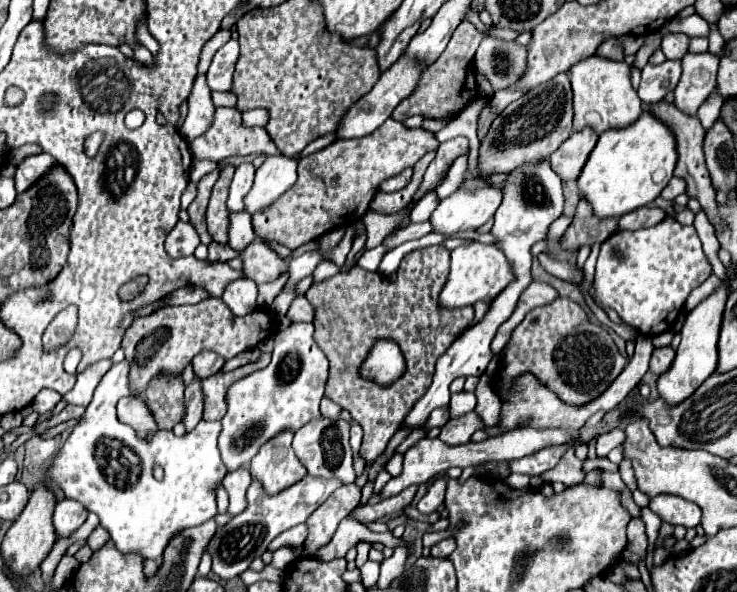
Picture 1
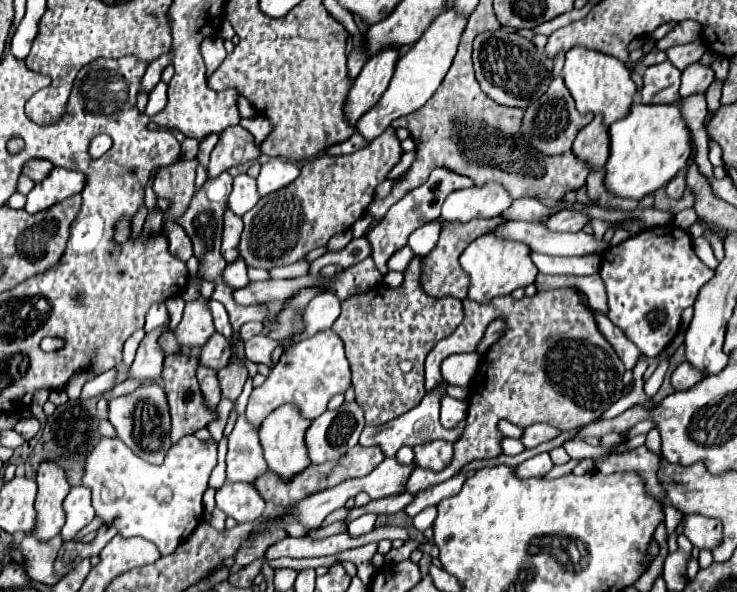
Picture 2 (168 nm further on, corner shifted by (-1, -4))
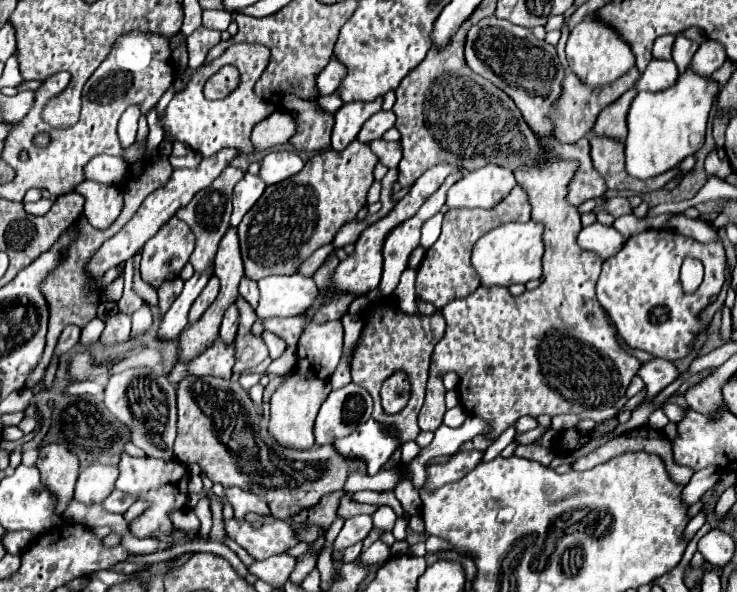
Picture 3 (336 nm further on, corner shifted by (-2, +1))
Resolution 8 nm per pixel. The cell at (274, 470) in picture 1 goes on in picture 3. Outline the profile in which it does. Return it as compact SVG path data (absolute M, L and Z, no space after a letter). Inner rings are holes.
M288 372L290 376L286 382L274 392L270 400L270 420L268 420L268 432L272 438L284 446L284 448L294 448L294 450L308 450L314 446L314 420L318 414L320 404L328 398L330 394L330 382L322 380L304 380Z

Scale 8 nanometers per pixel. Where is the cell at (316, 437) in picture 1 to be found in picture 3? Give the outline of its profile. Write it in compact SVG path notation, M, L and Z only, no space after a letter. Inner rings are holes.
M350 382L346 388L332 390L316 418L316 444L334 444L334 440L352 434L360 426L360 420L364 424L370 416L372 396L364 388Z

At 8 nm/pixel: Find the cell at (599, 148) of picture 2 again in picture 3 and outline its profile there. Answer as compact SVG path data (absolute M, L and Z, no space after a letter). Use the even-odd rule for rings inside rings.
M628 90L624 96L620 96L620 100L612 102L608 108L604 108L592 128L592 134L596 136L604 136L604 138L612 138L612 140L626 140L626 112L628 106L632 102L632 98L636 96L638 90Z

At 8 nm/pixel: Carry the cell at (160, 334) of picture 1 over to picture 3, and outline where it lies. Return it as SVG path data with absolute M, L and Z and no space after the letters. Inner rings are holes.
M212 276L210 282L206 284L206 288L202 290L202 294L194 300L194 304L192 304L192 308L190 308L190 314L188 314L188 324L194 324L194 322L206 312L206 308L208 308L208 306L214 302L214 298L218 296L218 288L220 288L218 278Z

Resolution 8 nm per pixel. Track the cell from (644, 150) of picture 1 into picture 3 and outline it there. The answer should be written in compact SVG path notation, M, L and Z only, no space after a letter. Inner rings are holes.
M690 70L680 74L678 82L662 92L638 92L628 110L626 172L632 178L648 180L676 168L688 154L696 154L704 146L706 122L718 84Z

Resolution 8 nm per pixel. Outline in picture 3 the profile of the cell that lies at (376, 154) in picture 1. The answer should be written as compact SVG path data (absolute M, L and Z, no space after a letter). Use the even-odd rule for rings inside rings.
M354 140L342 152L322 150L314 154L296 176L290 176L280 184L268 186L260 196L260 200L246 212L246 216L238 224L244 274L252 280L260 280L270 274L294 274L300 262L304 262L316 248L330 244L334 234L344 224L352 222L358 210L366 206L366 194L374 182L376 164L378 164L378 156L366 144Z

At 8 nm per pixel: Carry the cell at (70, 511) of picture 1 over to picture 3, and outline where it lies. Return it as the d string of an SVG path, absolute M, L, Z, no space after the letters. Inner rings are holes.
M92 464L80 472L74 498L80 500L82 504L96 504L96 502L100 504L112 492L116 478L118 478L116 466Z

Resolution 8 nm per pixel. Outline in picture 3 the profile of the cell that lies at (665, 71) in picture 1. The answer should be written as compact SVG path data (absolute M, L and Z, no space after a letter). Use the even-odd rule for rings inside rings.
M652 60L646 66L646 72L636 82L636 90L650 90L650 92L662 92L668 90L678 80L678 70L672 60Z

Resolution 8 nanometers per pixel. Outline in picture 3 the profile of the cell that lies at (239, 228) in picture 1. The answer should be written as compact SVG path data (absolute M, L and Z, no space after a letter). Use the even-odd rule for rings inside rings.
M242 276L240 294L242 294L242 298L248 300L250 304L258 304L258 286L256 286L256 280L248 280L246 276Z

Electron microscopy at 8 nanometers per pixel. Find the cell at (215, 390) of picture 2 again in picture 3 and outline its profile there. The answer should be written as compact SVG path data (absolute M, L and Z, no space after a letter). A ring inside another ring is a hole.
M216 340L204 354L200 354L192 362L176 364L167 377L176 383L189 375L230 378L232 366L234 366L234 348L224 346L220 340Z

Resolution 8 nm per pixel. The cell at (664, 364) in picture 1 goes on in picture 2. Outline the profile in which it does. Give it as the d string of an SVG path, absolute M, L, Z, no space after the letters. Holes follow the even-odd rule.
M681 363L675 373L671 375L671 383L675 387L675 391L685 391L691 389L693 385L697 385L699 381L703 381L707 377L707 373L697 371L691 363Z

